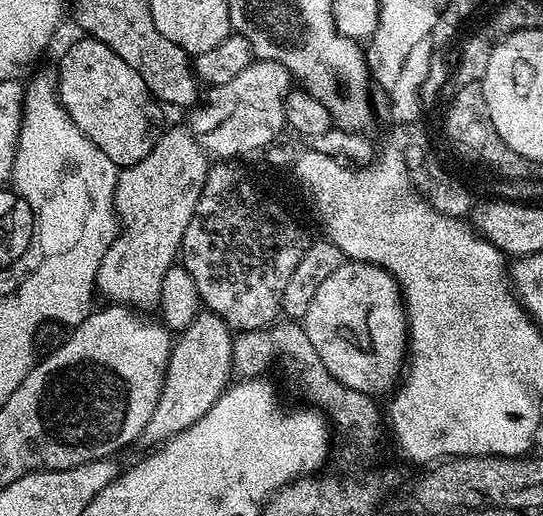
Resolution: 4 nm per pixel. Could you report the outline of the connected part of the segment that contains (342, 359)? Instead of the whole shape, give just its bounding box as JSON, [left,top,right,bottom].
[303,260,407,396]

